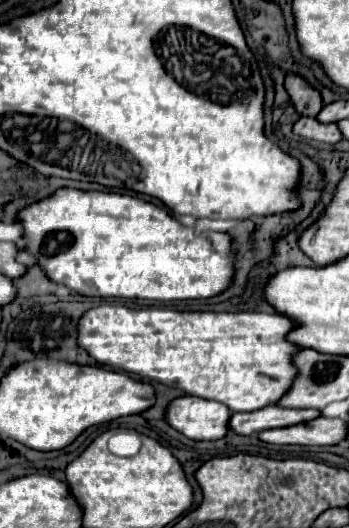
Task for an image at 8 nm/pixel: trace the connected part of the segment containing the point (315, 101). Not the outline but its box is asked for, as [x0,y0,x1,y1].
[286,72,322,116]

